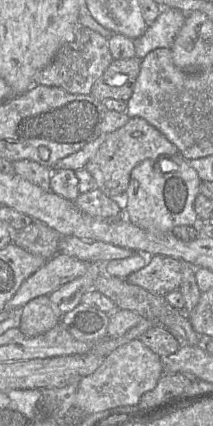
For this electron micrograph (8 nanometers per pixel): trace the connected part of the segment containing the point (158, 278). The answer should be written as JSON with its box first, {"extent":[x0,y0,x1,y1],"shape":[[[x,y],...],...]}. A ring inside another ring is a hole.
{"extent":[125,256,185,297],"shape":[[[147,256],[147,264],[125,279],[154,295],[165,297],[180,286],[182,263],[185,262],[169,256]]]}

